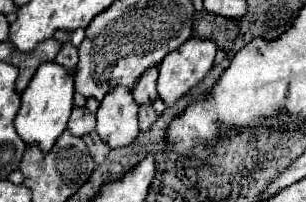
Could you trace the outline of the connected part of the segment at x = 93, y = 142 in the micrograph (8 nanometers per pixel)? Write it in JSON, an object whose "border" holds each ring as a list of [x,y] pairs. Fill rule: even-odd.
{"border":[[[93,131],[93,133],[89,133],[87,137],[83,137],[83,141],[87,143],[89,153],[91,153],[91,157],[95,159],[95,163],[97,163],[97,165],[99,165],[99,163],[103,163],[103,161],[105,161],[105,157],[107,157],[107,153],[109,153],[107,143],[103,143],[95,131]]]}

